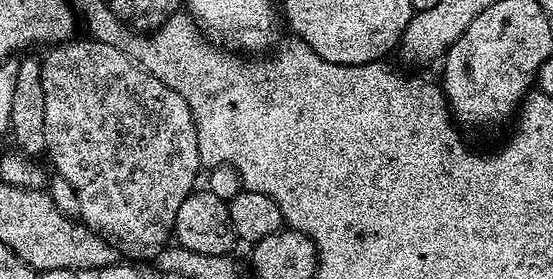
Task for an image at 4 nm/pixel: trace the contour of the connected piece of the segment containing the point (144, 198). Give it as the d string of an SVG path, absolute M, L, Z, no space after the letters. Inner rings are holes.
M70 39L64 43L57 43L48 50L49 53L41 61L43 71L43 100L47 103L45 112L45 148L47 157L53 160L56 176L67 179L75 191L77 200L76 212L81 213L80 220L89 228L95 230L103 237L118 246L126 245L129 249L138 249L139 252L156 254L174 236L173 224L175 215L179 215L179 203L187 199L194 192L197 181L197 172L202 172L203 166L199 159L199 139L195 131L195 119L191 115L191 107L179 95L179 91L171 91L167 83L163 83L155 75L151 75L144 69L140 61L134 61L129 54L119 47L111 47L107 43L96 39L84 39L77 41Z

